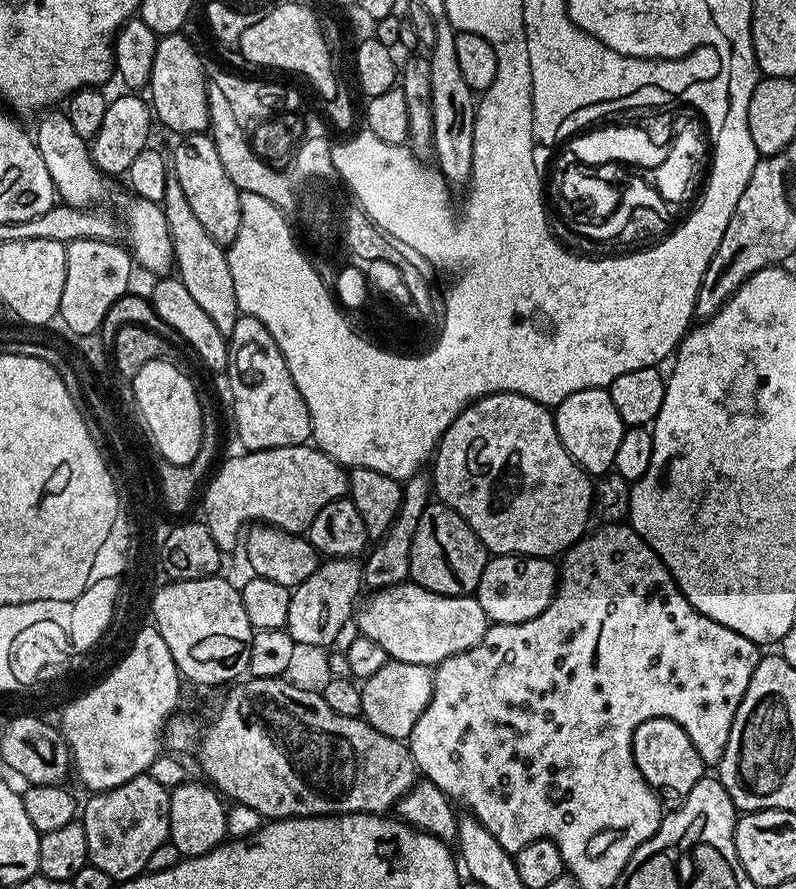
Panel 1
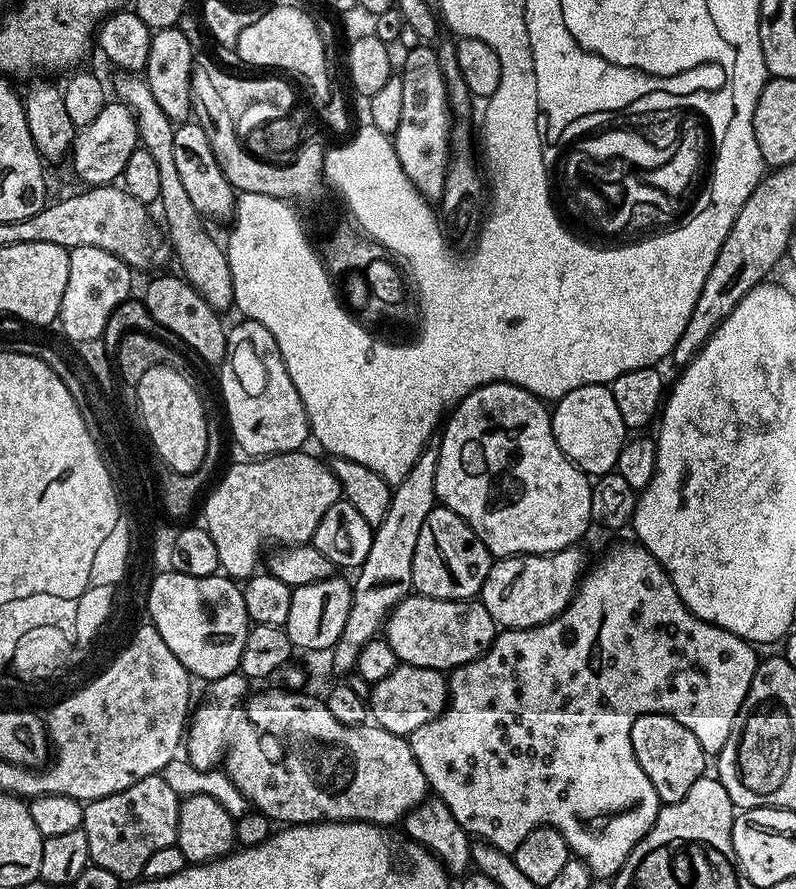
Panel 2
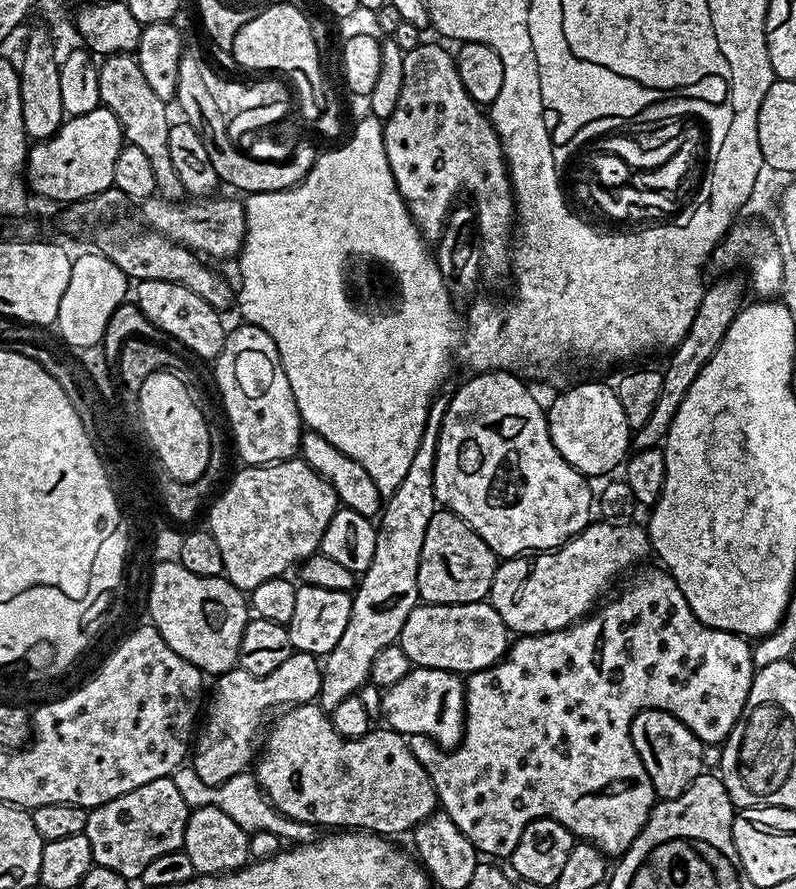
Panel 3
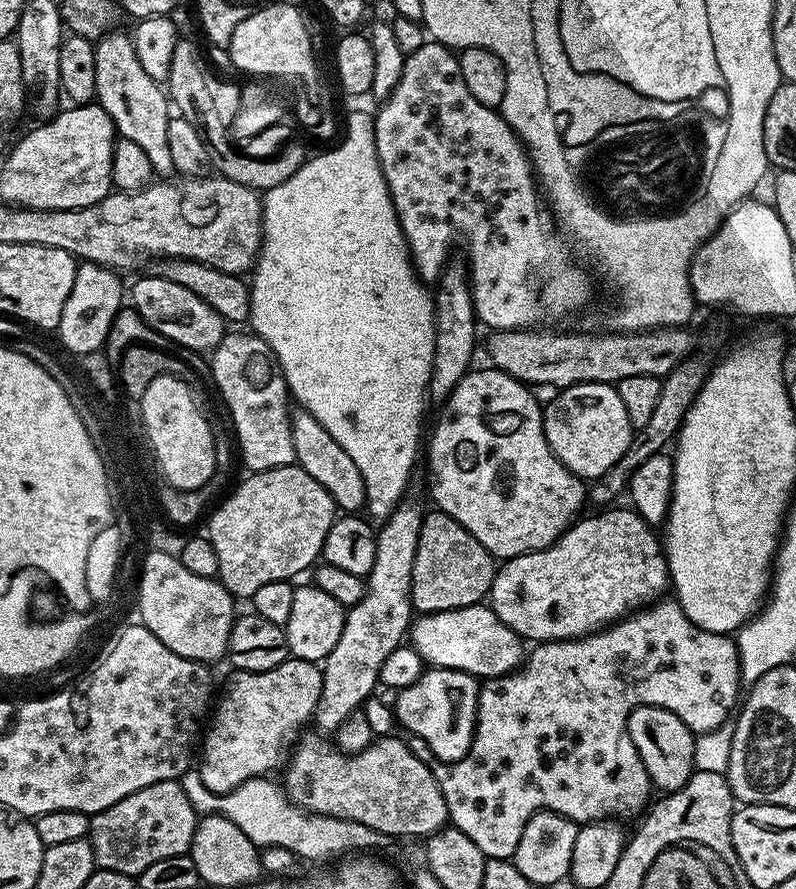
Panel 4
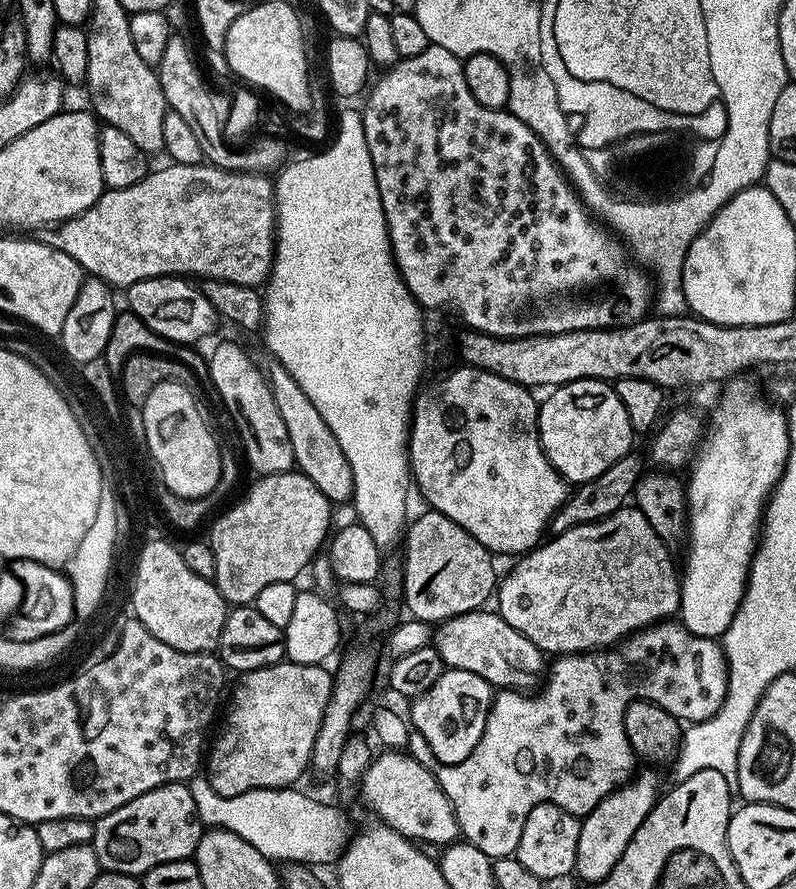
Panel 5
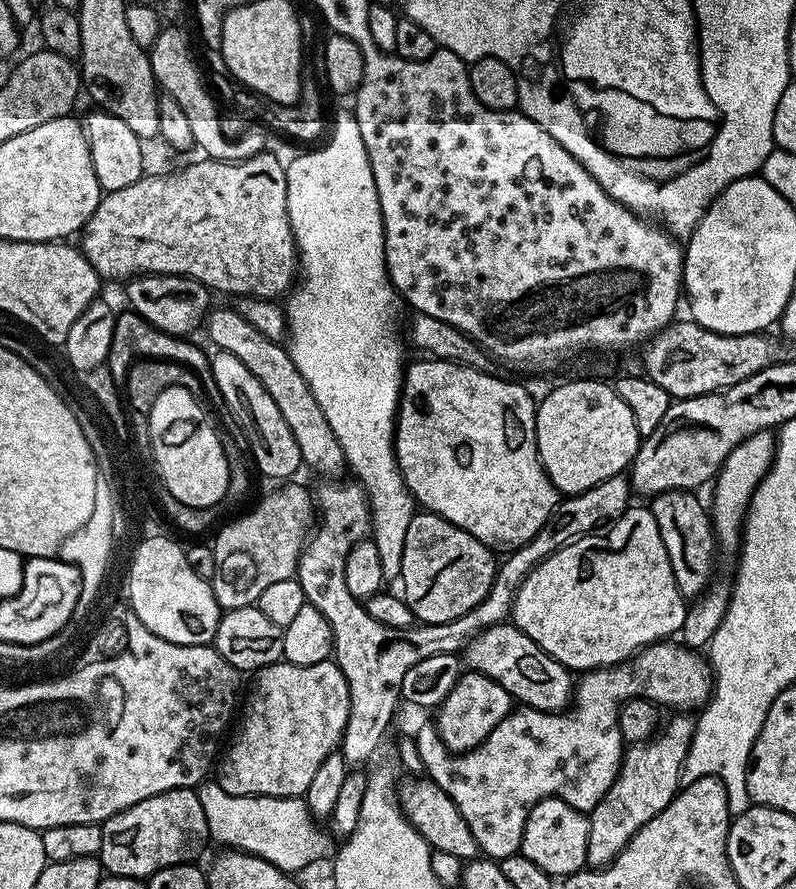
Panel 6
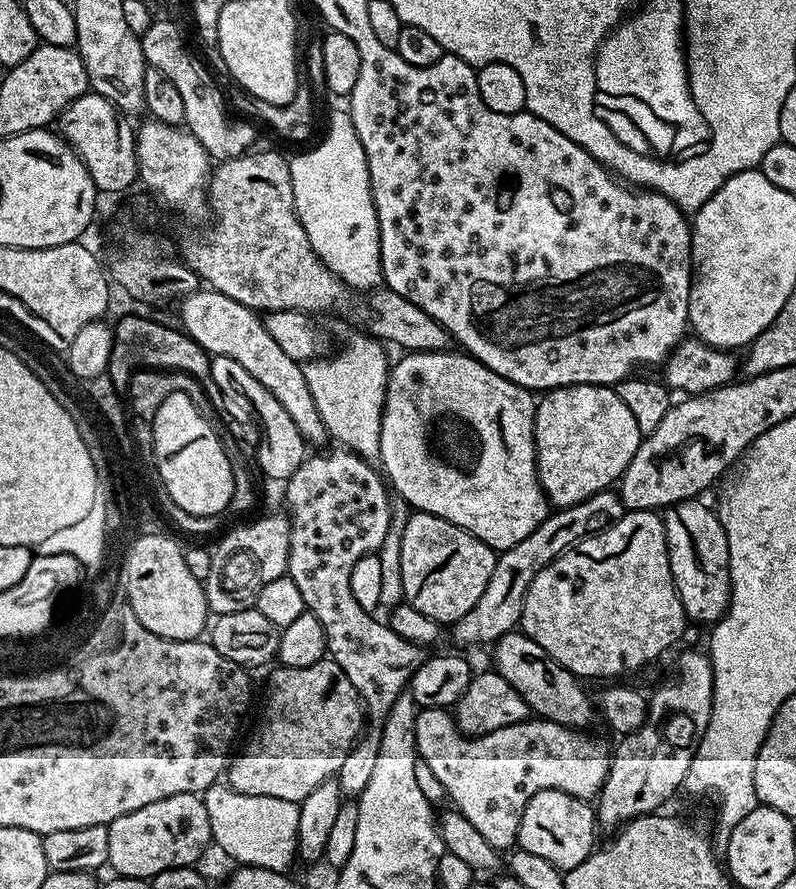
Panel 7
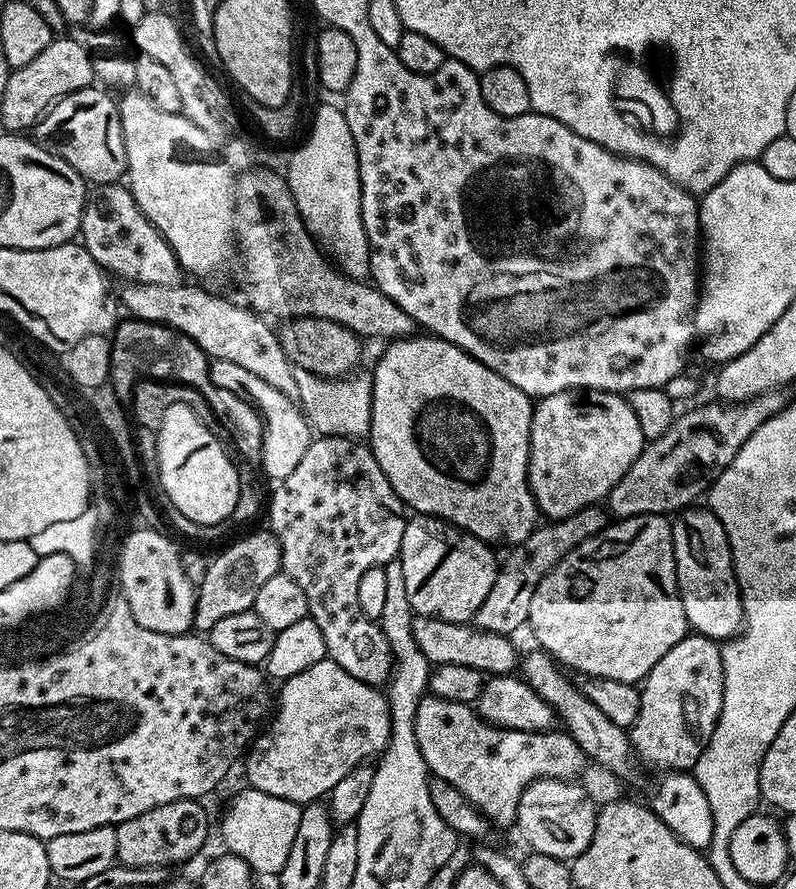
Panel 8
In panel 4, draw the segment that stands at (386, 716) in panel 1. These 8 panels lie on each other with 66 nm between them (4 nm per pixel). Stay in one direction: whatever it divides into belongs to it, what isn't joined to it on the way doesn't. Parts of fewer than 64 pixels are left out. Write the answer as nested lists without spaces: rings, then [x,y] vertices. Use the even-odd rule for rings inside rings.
[[[429,667],[418,678],[418,682],[414,682],[414,686],[399,689],[395,696],[395,719],[398,721],[399,727],[404,727],[405,733],[422,738],[422,742],[426,742],[426,746],[430,746],[435,759],[453,764],[470,750],[472,739],[476,733],[476,711],[478,710],[478,698],[480,697],[480,684],[477,677],[453,668]]]

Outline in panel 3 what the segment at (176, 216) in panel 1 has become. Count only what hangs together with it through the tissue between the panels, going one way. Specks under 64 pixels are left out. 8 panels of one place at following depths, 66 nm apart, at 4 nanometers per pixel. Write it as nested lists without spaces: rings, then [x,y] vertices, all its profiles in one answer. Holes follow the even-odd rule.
[[[119,52],[117,56],[106,56],[99,61],[98,90],[100,103],[108,108],[118,118],[124,130],[125,141],[138,150],[146,153],[146,158],[154,170],[154,182],[159,199],[179,200],[185,199],[186,193],[182,186],[182,178],[178,178],[178,170],[174,170],[174,162],[170,159],[170,130],[172,124],[168,120],[169,105],[154,89],[148,85],[142,75],[142,66],[138,66],[135,55]]]

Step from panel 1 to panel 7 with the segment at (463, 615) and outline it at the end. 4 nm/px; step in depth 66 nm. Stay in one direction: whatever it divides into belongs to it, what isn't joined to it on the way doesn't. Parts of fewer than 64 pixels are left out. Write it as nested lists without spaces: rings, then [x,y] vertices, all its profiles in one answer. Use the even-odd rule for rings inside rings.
[[[520,630],[507,632],[503,638],[496,641],[491,652],[492,660],[496,663],[493,664],[494,671],[506,678],[506,682],[510,682],[514,690],[518,690],[518,694],[539,719],[577,730],[589,727],[587,724],[592,720],[592,712],[594,716],[594,704],[593,701],[592,704],[588,701],[588,696],[580,685],[583,683],[573,672],[563,668],[554,658],[550,658],[550,654],[546,654],[546,650],[538,646],[538,642],[534,642]]]

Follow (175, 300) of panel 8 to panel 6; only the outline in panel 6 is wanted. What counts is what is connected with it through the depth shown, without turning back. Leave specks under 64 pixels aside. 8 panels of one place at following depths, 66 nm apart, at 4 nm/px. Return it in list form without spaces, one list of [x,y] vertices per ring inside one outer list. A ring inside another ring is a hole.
[[[213,307],[206,317],[206,329],[208,336],[217,345],[221,352],[234,354],[248,369],[262,386],[274,398],[278,411],[290,426],[290,434],[294,434],[294,442],[298,442],[300,451],[300,463],[305,469],[313,468],[324,476],[332,476],[335,472],[345,471],[346,461],[344,451],[330,426],[326,422],[326,414],[322,414],[322,406],[318,406],[318,398],[310,394],[310,386],[306,386],[306,380],[298,374],[298,368],[294,366],[288,356],[287,349],[277,341],[266,338],[250,322],[239,316],[231,307]]]

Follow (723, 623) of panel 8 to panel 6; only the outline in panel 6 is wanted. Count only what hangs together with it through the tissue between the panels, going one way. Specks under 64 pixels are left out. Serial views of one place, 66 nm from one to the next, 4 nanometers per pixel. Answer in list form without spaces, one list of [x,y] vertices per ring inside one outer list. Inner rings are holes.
[[[660,490],[651,497],[650,507],[654,522],[658,522],[658,534],[666,542],[666,554],[670,554],[670,566],[685,598],[696,598],[709,583],[708,574],[712,570],[712,544],[709,515],[700,508],[692,508],[692,500],[685,490]]]

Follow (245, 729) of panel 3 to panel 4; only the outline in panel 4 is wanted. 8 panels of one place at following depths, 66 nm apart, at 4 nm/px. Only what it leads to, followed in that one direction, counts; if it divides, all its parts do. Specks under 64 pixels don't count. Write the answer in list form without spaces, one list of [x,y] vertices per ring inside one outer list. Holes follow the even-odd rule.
[[[289,658],[265,672],[231,673],[224,693],[215,701],[198,752],[198,769],[208,790],[226,795],[247,779],[267,777],[275,768],[285,767],[290,749],[305,731],[304,723],[313,719],[318,706],[321,669],[319,663]]]

